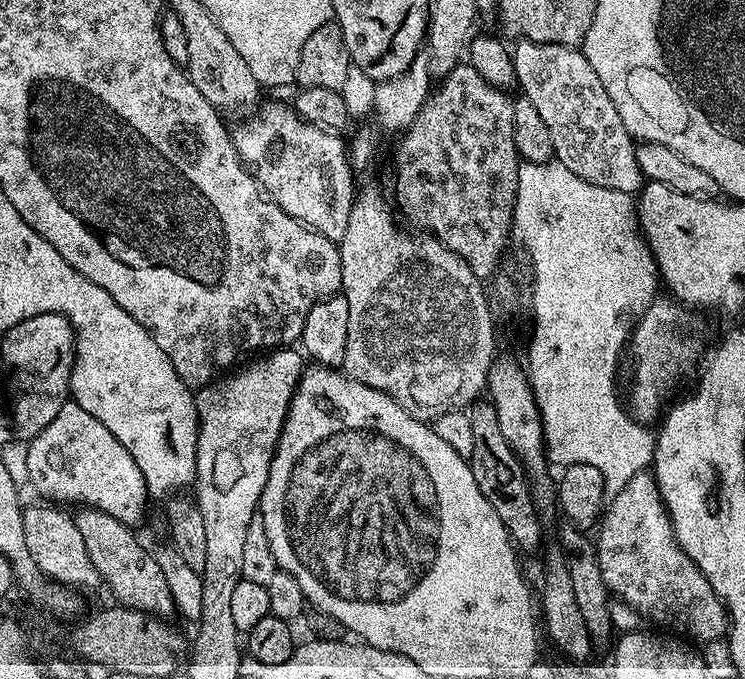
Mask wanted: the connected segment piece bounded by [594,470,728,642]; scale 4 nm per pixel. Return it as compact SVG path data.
M645 470L634 474L634 478L630 478L630 482L626 482L626 486L622 486L622 490L611 497L599 521L594 543L596 561L600 567L598 575L603 578L605 588L615 599L624 600L640 612L645 621L653 620L664 628L673 628L672 632L676 634L685 632L689 637L684 636L692 642L719 640L727 633L728 609L720 601L718 594L714 594L702 570L698 570L695 562L689 560L686 553L681 550L672 529L672 520L668 517L664 500L660 497L655 475L651 471Z

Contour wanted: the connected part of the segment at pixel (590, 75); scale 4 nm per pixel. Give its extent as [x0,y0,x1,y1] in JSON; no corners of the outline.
[511,38,646,193]

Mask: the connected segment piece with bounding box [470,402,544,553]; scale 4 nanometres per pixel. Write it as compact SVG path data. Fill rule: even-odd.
M477 402L471 405L470 417L474 432L474 452L470 463L474 482L478 482L478 490L482 490L482 498L494 506L494 514L502 518L502 526L506 526L508 537L521 553L536 552L544 540L544 528L540 525L538 507L530 487L529 477L524 465L520 463L510 442L502 434L502 426L498 426L498 414L491 402Z

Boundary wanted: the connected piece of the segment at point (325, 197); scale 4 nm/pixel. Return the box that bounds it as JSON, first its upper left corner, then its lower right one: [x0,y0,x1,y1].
[235,104,358,242]

